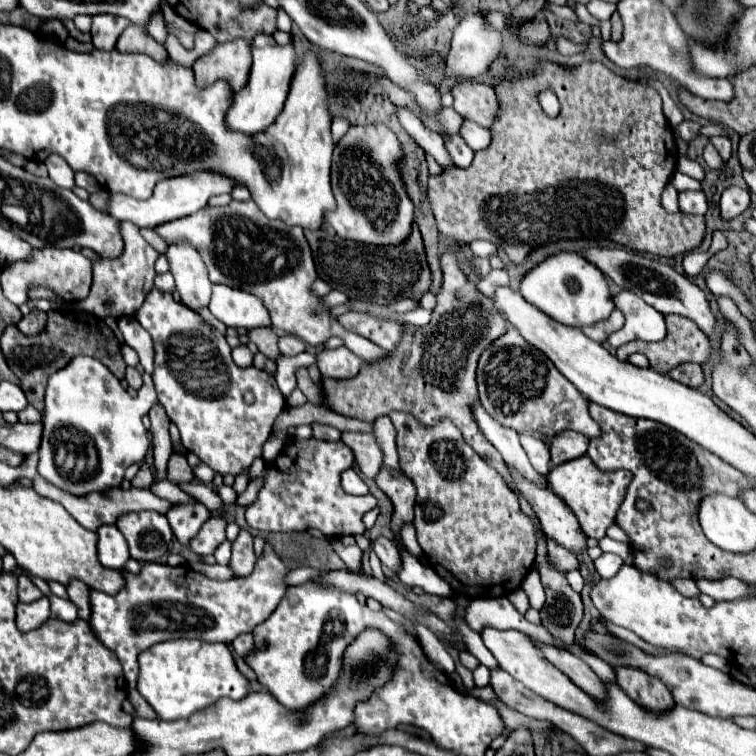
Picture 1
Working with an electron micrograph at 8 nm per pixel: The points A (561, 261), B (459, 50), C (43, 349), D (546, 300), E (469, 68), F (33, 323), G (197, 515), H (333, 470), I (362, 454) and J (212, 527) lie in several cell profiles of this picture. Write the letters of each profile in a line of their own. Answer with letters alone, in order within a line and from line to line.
A D
B E
C
F
G
H
I
J

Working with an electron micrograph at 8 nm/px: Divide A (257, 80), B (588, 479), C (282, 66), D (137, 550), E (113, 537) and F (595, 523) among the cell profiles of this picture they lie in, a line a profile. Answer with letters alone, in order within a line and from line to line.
A C
B F
D
E

